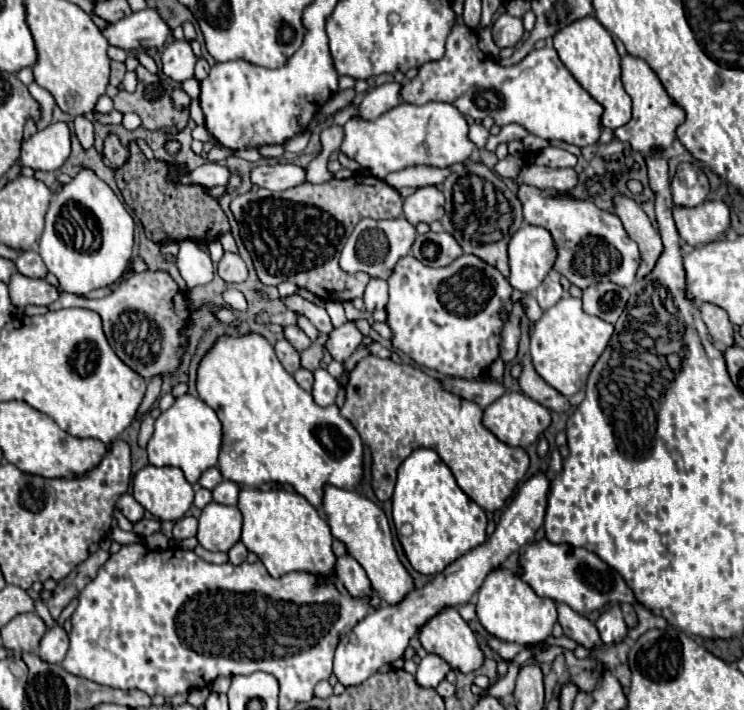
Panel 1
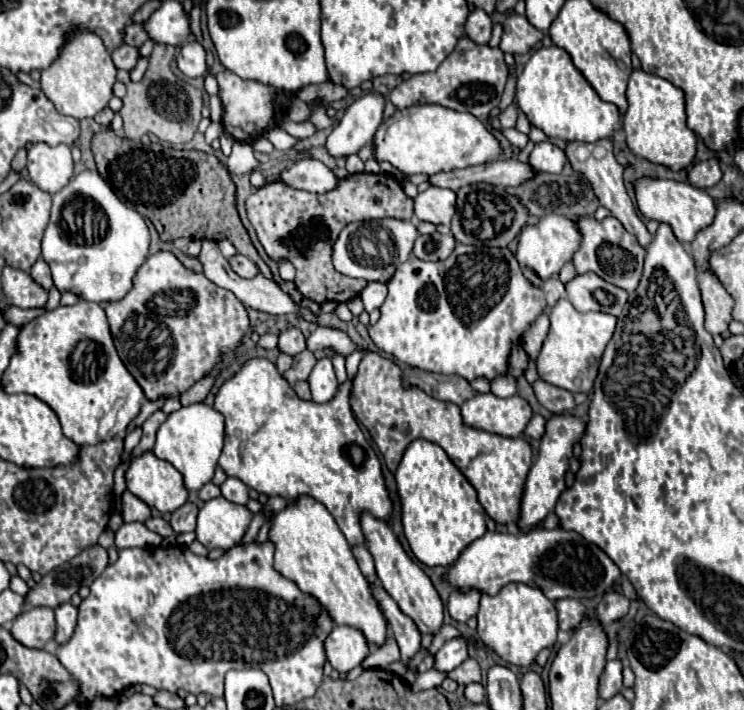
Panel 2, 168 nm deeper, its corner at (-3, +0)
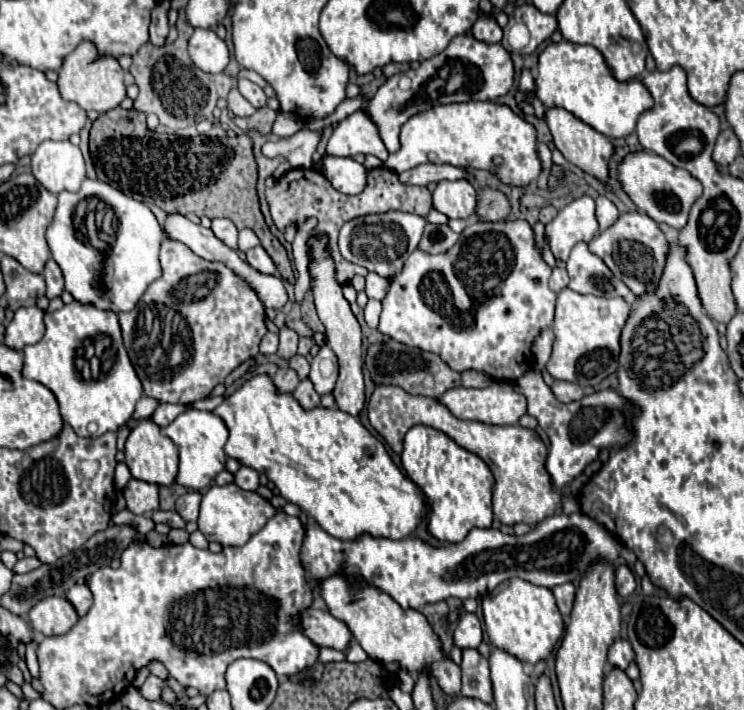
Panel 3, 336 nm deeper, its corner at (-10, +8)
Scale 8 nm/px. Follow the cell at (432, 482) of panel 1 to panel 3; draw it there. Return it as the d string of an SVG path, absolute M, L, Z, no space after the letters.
M430 426L410 428L404 438L402 468L428 500L428 530L434 538L454 542L462 540L470 528L490 528L494 476L480 456L458 446L448 434Z

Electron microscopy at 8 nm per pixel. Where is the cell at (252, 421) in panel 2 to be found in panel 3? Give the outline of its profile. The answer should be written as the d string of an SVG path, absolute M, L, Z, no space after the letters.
M266 374L248 380L240 390L224 398L224 402L212 412L222 418L228 428L228 440L224 446L226 454L240 460L244 466L266 474L288 502L298 504L332 538L354 540L362 536L362 532L370 532L372 536L390 536L392 540L400 540L412 534L430 510L420 488L400 472L384 444L374 438L358 418L338 408L328 410L318 406L314 410L304 410L292 394L278 394Z

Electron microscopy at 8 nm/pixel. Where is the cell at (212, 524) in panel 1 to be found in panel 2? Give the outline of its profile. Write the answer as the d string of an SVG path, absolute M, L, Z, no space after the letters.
M223 496L213 498L199 510L195 528L197 540L209 550L229 550L243 538L251 518L253 516L245 506L231 504L229 500L223 500Z

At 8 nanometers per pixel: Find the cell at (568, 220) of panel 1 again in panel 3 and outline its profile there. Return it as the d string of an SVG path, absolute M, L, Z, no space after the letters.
M644 212L620 214L620 218L608 230L596 234L594 240L588 242L588 246L596 256L604 260L604 264L614 272L614 276L618 276L634 292L634 296L644 296L658 288L670 248L658 224Z

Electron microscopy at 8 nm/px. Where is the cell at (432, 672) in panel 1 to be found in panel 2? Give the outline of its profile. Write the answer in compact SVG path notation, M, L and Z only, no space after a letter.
M459 638L449 640L443 644L443 648L435 654L435 670L437 672L451 672L455 670L463 660L467 660L467 644Z

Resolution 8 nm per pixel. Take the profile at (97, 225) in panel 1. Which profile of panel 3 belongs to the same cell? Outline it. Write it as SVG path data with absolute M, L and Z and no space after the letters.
M84 180L80 192L60 192L58 194L58 208L54 214L54 222L46 230L46 240L52 252L52 258L62 268L66 290L74 296L80 304L92 304L100 310L112 312L130 312L136 302L142 298L146 288L162 276L162 268L158 262L160 244L164 240L164 232L150 212L150 208L120 190L112 188L100 180Z

